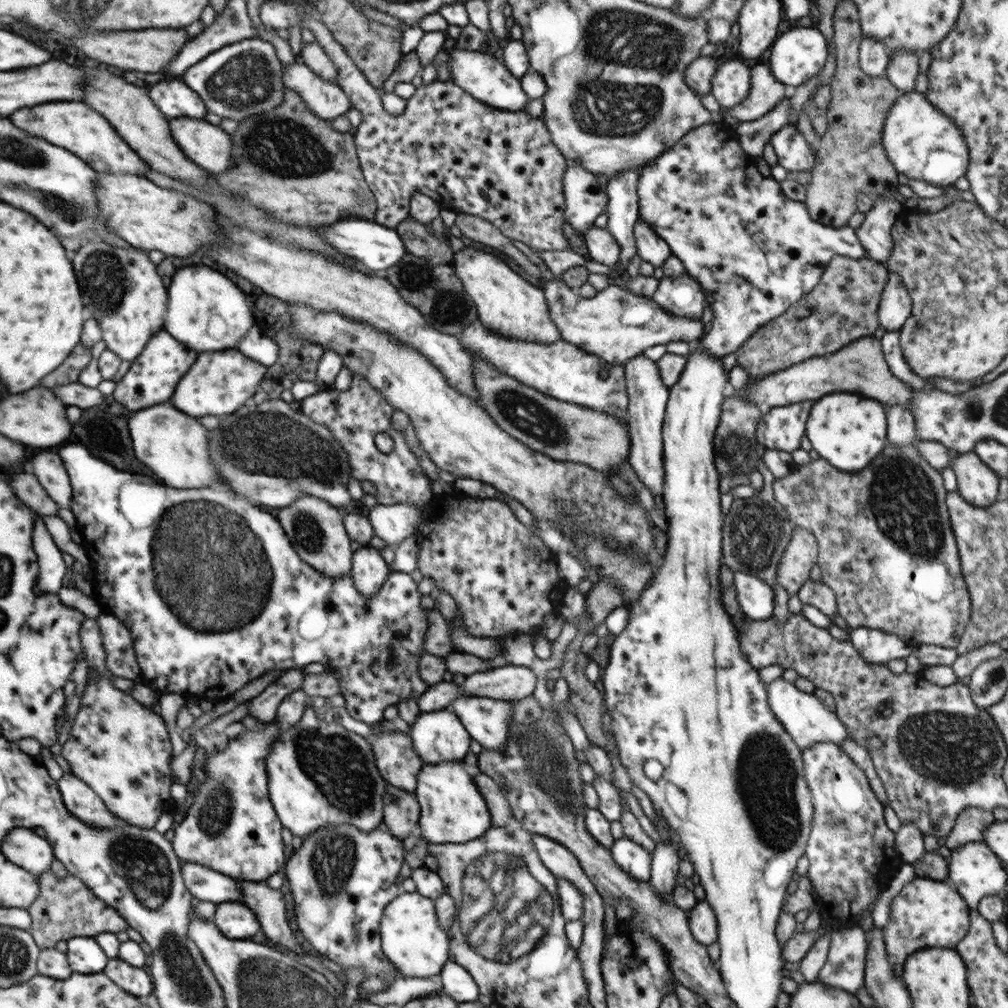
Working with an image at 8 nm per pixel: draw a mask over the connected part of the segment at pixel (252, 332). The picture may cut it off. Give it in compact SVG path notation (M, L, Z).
M252 325L244 338L238 342L238 348L252 360L258 361L266 368L276 365L280 349L277 342L266 338L259 325Z

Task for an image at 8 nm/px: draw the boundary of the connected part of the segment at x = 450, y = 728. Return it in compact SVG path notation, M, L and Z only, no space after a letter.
M448 709L421 712L409 736L424 764L464 760L470 748L469 732Z

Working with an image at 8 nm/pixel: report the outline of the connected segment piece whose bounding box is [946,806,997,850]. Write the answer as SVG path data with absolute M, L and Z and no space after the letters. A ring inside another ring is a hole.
M969 806L958 815L955 825L946 837L946 846L954 850L967 842L981 842L985 828L996 821L992 811Z

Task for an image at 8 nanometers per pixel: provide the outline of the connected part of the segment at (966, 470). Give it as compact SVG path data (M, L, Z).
M974 452L959 455L950 464L956 480L957 493L969 504L979 508L992 507L998 496L999 477Z

